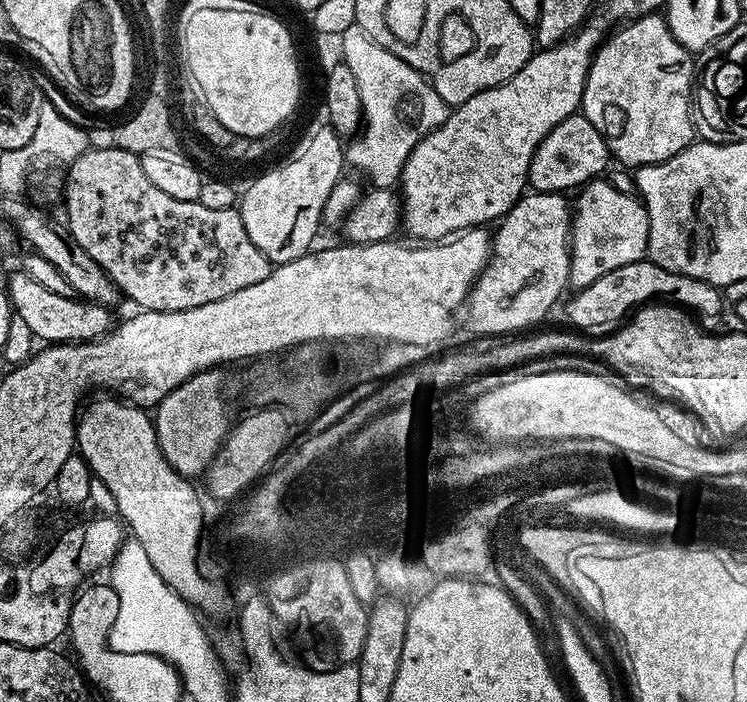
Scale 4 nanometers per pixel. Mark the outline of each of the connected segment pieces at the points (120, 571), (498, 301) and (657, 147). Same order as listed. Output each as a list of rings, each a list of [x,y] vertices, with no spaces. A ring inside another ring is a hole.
[[[135,538],[125,539],[120,553],[110,565],[110,583],[118,594],[118,618],[108,635],[108,645],[122,654],[150,654],[148,650],[148,588],[164,588],[165,580],[150,566],[150,558],[142,542]]]
[[[529,191],[495,225],[488,264],[466,301],[468,324],[478,335],[500,338],[531,329],[559,302],[560,295],[562,300],[564,288],[569,287],[572,257],[573,209],[568,199],[559,192]]]
[[[653,14],[651,16],[637,16],[635,20],[629,20],[623,26],[617,27],[605,39],[604,43],[596,50],[595,56],[592,58],[592,65],[588,71],[586,78],[586,86],[584,87],[584,102],[582,105],[582,114],[590,122],[594,122],[594,126],[598,130],[598,134],[602,134],[602,138],[608,143],[608,150],[613,161],[619,162],[621,165],[627,166],[629,169],[635,170],[644,164],[657,164],[663,160],[668,160],[674,154],[678,154],[682,149],[687,148],[693,143],[692,124],[694,128],[694,77],[697,75],[697,65],[692,65],[694,60],[693,53],[689,52],[670,34],[670,26],[667,19],[663,15]]]

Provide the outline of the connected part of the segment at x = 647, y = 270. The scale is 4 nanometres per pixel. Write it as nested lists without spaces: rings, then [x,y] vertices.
[[[645,258],[638,262],[630,262],[630,266],[618,266],[618,270],[610,270],[610,274],[602,274],[598,282],[590,282],[590,286],[573,291],[568,300],[568,320],[573,329],[583,330],[588,334],[600,334],[605,330],[615,329],[625,323],[626,317],[633,310],[656,301],[671,302],[687,310],[698,321],[701,328],[712,330],[724,312],[724,300],[721,289],[713,284],[702,282],[698,278],[690,278],[686,274],[674,274],[670,270],[662,270],[662,266]]]

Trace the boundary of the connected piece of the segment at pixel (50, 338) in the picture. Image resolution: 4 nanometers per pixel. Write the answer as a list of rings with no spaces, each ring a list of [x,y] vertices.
[[[22,270],[8,280],[6,285],[8,300],[12,303],[13,313],[20,316],[26,322],[27,327],[37,341],[48,344],[89,344],[92,340],[99,340],[101,336],[107,336],[113,327],[113,313],[100,304],[90,304],[76,296],[62,298],[62,294],[53,294],[46,290],[34,278],[30,278]]]

